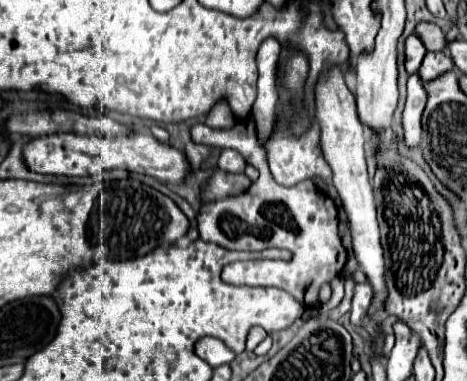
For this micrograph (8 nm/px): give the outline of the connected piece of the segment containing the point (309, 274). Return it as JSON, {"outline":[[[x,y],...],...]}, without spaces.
{"outline":[[[253,116],[247,122],[239,122],[233,128],[213,130],[205,124],[191,126],[191,140],[195,144],[233,148],[247,164],[259,170],[257,182],[253,182],[243,194],[229,196],[225,200],[207,202],[197,214],[199,238],[215,242],[229,250],[265,250],[265,248],[285,248],[293,254],[289,264],[285,264],[285,276],[279,276],[279,288],[293,294],[303,306],[317,306],[317,292],[321,284],[331,282],[343,272],[347,262],[347,252],[337,236],[337,206],[321,192],[311,180],[303,180],[291,188],[277,184],[267,166],[265,146],[257,138]]]}

